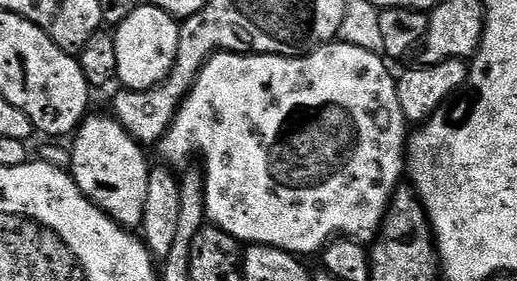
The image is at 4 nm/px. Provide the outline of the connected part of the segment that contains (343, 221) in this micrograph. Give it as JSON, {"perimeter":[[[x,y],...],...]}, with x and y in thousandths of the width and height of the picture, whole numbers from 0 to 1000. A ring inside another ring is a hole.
{"perimeter":[[[648,146],[648,149],[642,149],[642,153],[629,153],[629,160],[627,160],[627,164],[623,164],[623,167],[615,167],[615,171],[611,171],[611,178],[607,178],[607,181],[598,181],[598,189],[596,189],[596,192],[592,192],[592,196],[574,196],[574,199],[573,199],[573,203],[571,203],[571,210],[559,210],[559,206],[557,206],[557,203],[549,203],[549,199],[547,199],[547,196],[493,196],[493,192],[489,192],[489,189],[462,189],[462,185],[456,185],[456,181],[424,181],[424,185],[422,185],[422,192],[420,192],[420,196],[414,196],[414,199],[412,199],[412,203],[408,203],[408,210],[404,210],[404,214],[402,214],[402,221],[400,221],[400,224],[397,224],[397,231],[395,231],[395,235],[391,235],[391,242],[389,242],[389,246],[387,246],[387,260],[385,260],[385,263],[383,263],[383,270],[381,270],[381,274],[379,274],[379,288],[377,288],[377,292],[375,292],[375,313],[373,313],[373,317],[371,317],[371,320],[368,320],[368,335],[366,335],[366,338],[362,338],[362,342],[360,342],[360,356],[356,356],[356,363],[352,363],[352,381],[350,381],[350,388],[346,388],[346,391],[344,391],[344,399],[342,399],[342,402],[340,402],[340,416],[338,416],[338,420],[337,420],[337,427],[335,427],[335,431],[333,431],[333,445],[331,445],[331,448],[329,448],[329,456],[327,456],[327,459],[325,459],[325,473],[323,473],[323,477],[321,477],[321,484],[317,484],[317,488],[315,488],[315,495],[313,495],[313,502],[311,502],[311,509],[308,509],[308,512],[304,512],[304,523],[302,523],[302,537],[308,537],[308,544],[309,544],[309,548],[313,548],[313,566],[311,566],[311,577],[313,577],[313,580],[315,580],[315,584],[321,584],[321,587],[338,587],[338,584],[337,584],[337,580],[352,580],[352,577],[356,577],[356,573],[358,573],[358,566],[360,566],[360,562],[364,562],[364,559],[366,559],[366,552],[368,552],[368,548],[371,548],[371,544],[373,544],[373,537],[377,537],[377,544],[379,544],[379,548],[383,548],[383,552],[391,552],[391,584],[387,584],[387,594],[389,594],[389,605],[391,605],[391,609],[393,609],[393,612],[395,612],[395,641],[397,641],[397,658],[398,658],[398,772],[400,772],[400,783],[404,783],[404,790],[406,790],[406,794],[408,794],[408,797],[412,797],[412,804],[416,804],[416,808],[422,808],[422,811],[424,811],[424,819],[427,819],[427,822],[429,822],[429,826],[433,826],[433,829],[435,829],[435,836],[445,836],[445,840],[449,840],[449,843],[451,843],[451,851],[456,851],[456,854],[460,854],[460,861],[462,861],[462,868],[468,868],[468,872],[489,872],[489,875],[493,875],[493,879],[532,879],[532,883],[534,883],[534,886],[542,886],[542,890],[544,890],[544,893],[555,893],[555,900],[557,900],[557,904],[561,904],[561,907],[573,907],[573,911],[578,911],[578,915],[594,915],[594,911],[592,911],[592,907],[607,907],[607,911],[613,911],[613,907],[615,907],[615,904],[617,904],[617,897],[621,897],[621,890],[623,890],[623,883],[625,883],[625,879],[629,879],[629,875],[631,875],[631,868],[632,868],[632,865],[636,865],[636,861],[640,861],[640,858],[644,858],[644,854],[648,854],[648,851],[652,851],[652,847],[656,847],[656,843],[691,843],[691,847],[692,847],[692,851],[694,851],[694,854],[700,854],[700,851],[710,851],[710,858],[716,858],[716,854],[721,854],[721,851],[723,851],[723,847],[725,847],[725,836],[727,836],[727,826],[729,826],[729,822],[731,822],[731,819],[733,819],[733,811],[737,811],[737,804],[739,804],[739,797],[741,797],[741,790],[743,790],[743,769],[745,769],[745,762],[747,762],[747,754],[749,754],[749,747],[750,747],[750,740],[752,740],[752,733],[754,733],[754,726],[756,726],[756,719],[758,719],[758,712],[760,712],[760,705],[762,705],[762,698],[764,698],[764,690],[766,690],[766,683],[768,683],[768,680],[770,680],[770,676],[772,676],[772,665],[770,665],[770,651],[768,651],[768,644],[766,644],[766,641],[762,641],[762,637],[770,637],[770,633],[774,633],[774,630],[776,630],[776,633],[779,633],[779,623],[781,623],[781,609],[779,609],[779,598],[778,598],[778,591],[779,591],[779,580],[781,580],[781,512],[783,512],[783,505],[785,505],[785,498],[787,498],[787,491],[789,491],[789,441],[787,441],[787,431],[785,431],[785,420],[783,420],[783,416],[781,416],[781,402],[779,402],[779,399],[778,399],[778,391],[776,391],[776,388],[774,388],[774,367],[772,367],[772,359],[770,359],[770,302],[768,302],[768,292],[766,292],[766,281],[764,281],[764,270],[762,270],[762,267],[760,267],[760,263],[758,263],[758,267],[756,267],[756,270],[754,270],[754,253],[752,253],[752,246],[750,246],[750,242],[747,242],[747,235],[750,235],[750,224],[749,224],[749,214],[747,214],[747,210],[745,210],[745,206],[741,206],[741,199],[739,199],[739,196],[737,196],[737,192],[731,192],[731,189],[727,189],[727,185],[714,185],[714,181],[710,181],[710,178],[708,178],[708,174],[700,174],[700,171],[691,171],[691,167],[689,167],[689,160],[677,160],[677,157],[669,157],[669,153],[660,153],[660,149],[656,149],[656,146]],[[752,523],[754,523],[754,580],[756,580],[756,587],[758,587],[758,591],[762,591],[762,598],[758,598],[758,601],[756,601],[756,609],[754,609],[754,623],[756,623],[756,630],[758,630],[758,633],[762,633],[762,637],[739,637],[739,577],[743,577],[743,573],[745,573],[745,566],[747,566],[747,534],[750,534],[750,530],[752,530]]]}

